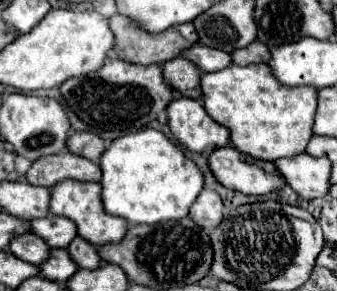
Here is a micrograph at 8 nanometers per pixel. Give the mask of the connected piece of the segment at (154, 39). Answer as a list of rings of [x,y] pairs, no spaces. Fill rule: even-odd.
[[[111,16],[109,18],[109,26],[117,38],[115,42],[115,50],[119,54],[121,60],[127,60],[127,62],[133,62],[133,64],[165,64],[177,56],[181,56],[187,48],[191,48],[193,44],[197,44],[197,32],[193,28],[193,24],[179,24],[179,26],[173,26],[165,32],[159,32],[159,34],[149,34],[145,32],[143,28],[137,28],[137,24],[133,20],[129,20],[127,16]]]

